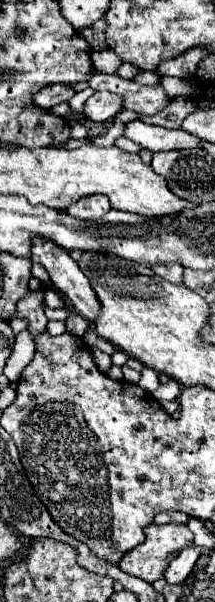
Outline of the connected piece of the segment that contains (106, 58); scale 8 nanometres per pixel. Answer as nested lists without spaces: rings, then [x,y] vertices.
[[[101,50],[101,52],[93,52],[93,68],[97,72],[109,72],[109,74],[115,74],[121,66],[121,58],[111,52],[111,50]]]

